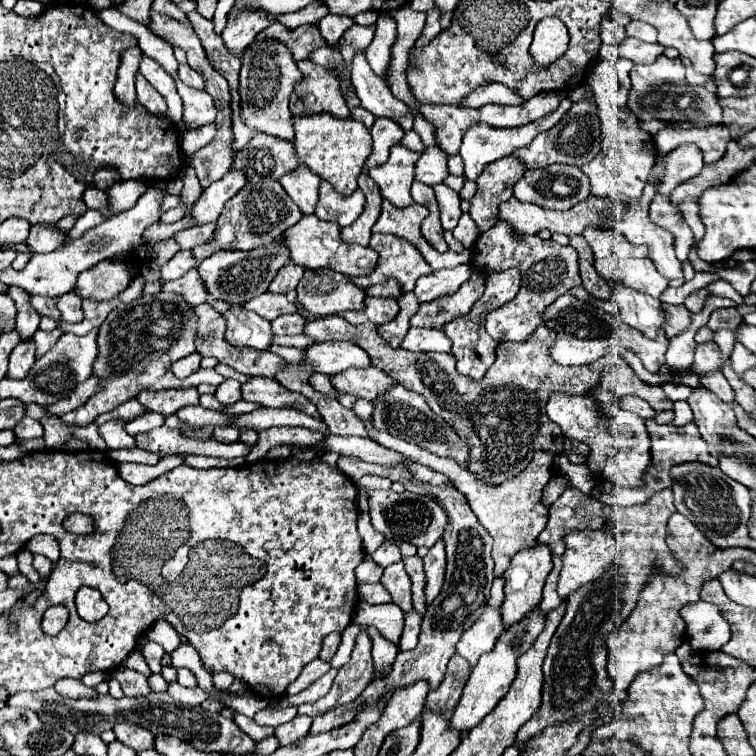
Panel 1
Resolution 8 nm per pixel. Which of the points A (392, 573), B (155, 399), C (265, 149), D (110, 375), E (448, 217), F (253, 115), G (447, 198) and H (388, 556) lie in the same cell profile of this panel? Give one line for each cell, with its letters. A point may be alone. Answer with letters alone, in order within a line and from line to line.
A
B
C
D
E G
F
H

